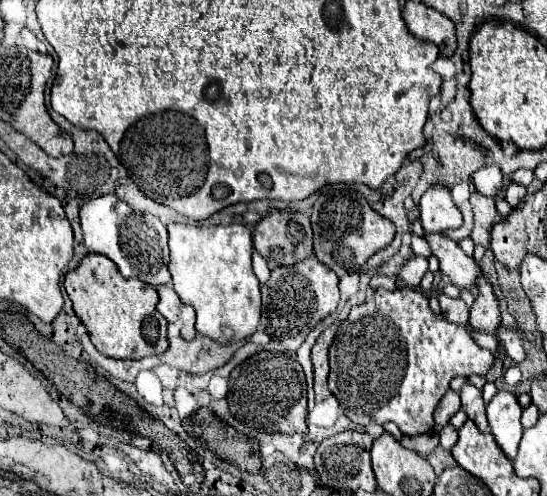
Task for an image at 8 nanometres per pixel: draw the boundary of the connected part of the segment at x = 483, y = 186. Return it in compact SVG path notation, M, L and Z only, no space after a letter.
M492 165L492 167L478 169L472 175L472 183L478 193L482 193L486 197L494 197L494 195L498 195L498 191L504 185L504 177L502 177L502 171L496 165Z

